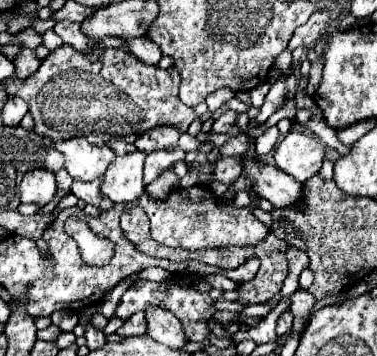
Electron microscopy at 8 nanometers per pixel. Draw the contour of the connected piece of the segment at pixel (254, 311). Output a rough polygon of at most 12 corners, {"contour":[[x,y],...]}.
{"contour":[[267,304],[245,307],[239,315],[264,318],[274,307]]}

